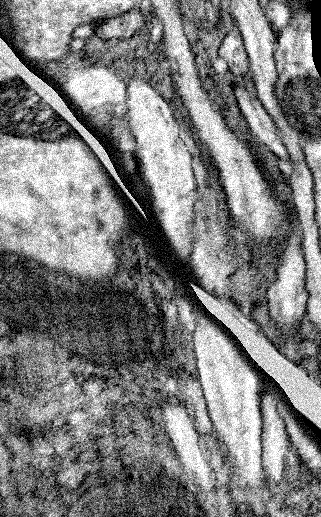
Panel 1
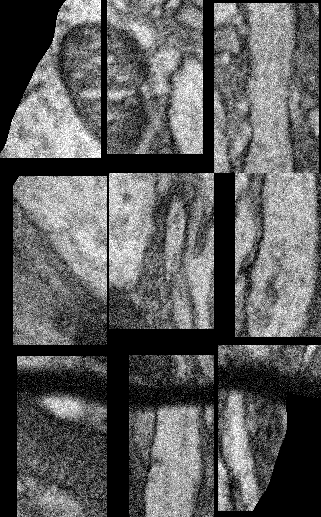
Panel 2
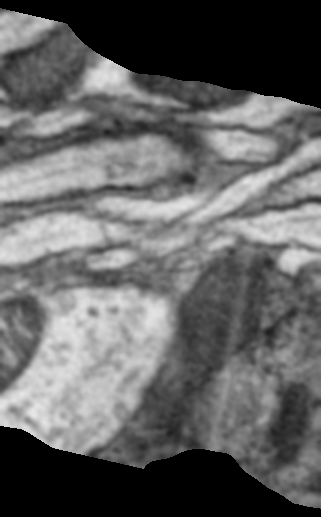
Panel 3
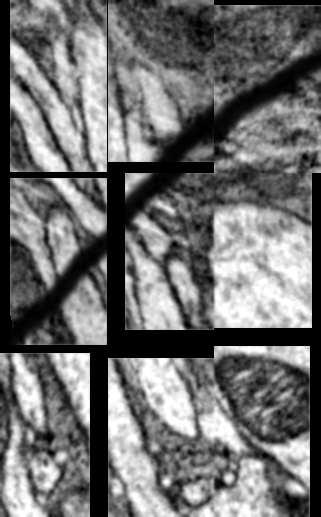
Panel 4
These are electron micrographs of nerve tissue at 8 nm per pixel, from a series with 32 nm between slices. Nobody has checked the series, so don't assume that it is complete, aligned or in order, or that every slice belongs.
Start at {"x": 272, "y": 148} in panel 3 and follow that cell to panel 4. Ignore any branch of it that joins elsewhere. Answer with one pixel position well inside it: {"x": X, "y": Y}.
{"x": 65, "y": 246}

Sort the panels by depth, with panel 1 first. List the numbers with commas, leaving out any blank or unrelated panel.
1, 4, 3, 2

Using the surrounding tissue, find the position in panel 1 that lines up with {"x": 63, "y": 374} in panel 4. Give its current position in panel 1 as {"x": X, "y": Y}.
{"x": 233, "y": 138}

